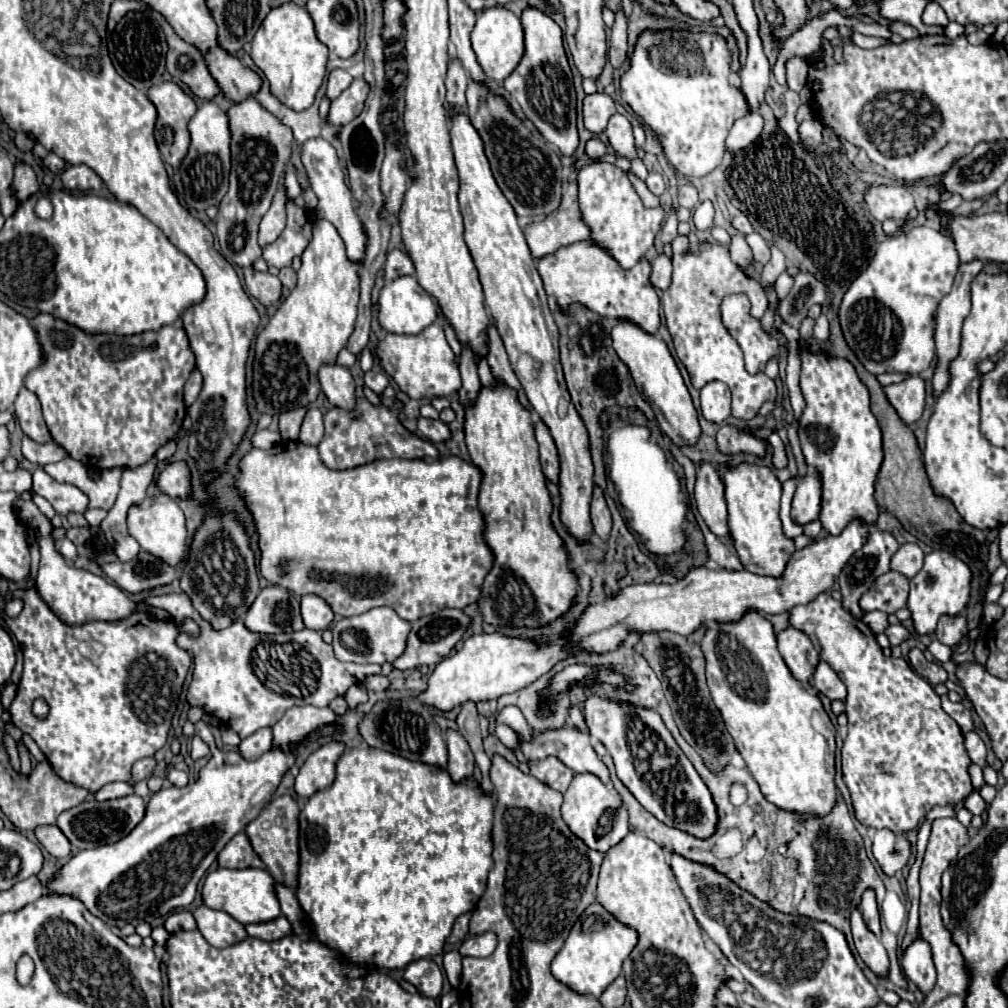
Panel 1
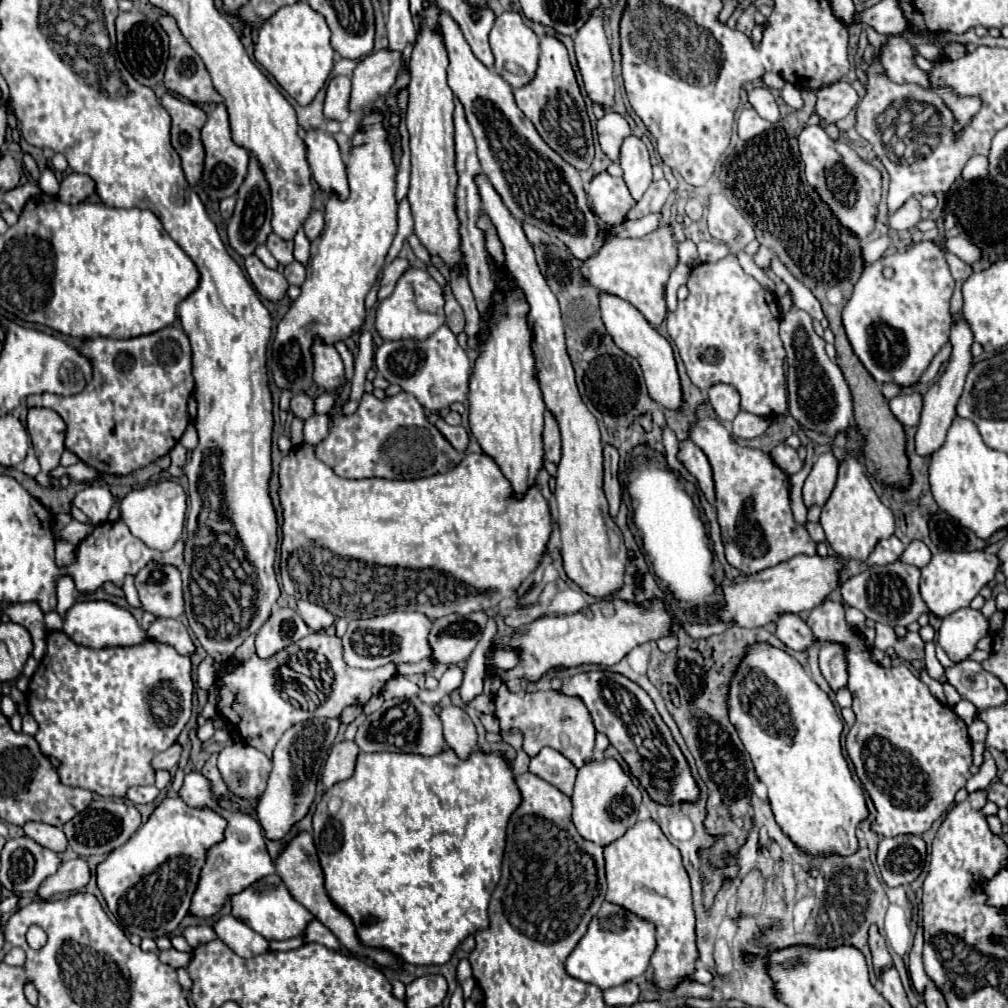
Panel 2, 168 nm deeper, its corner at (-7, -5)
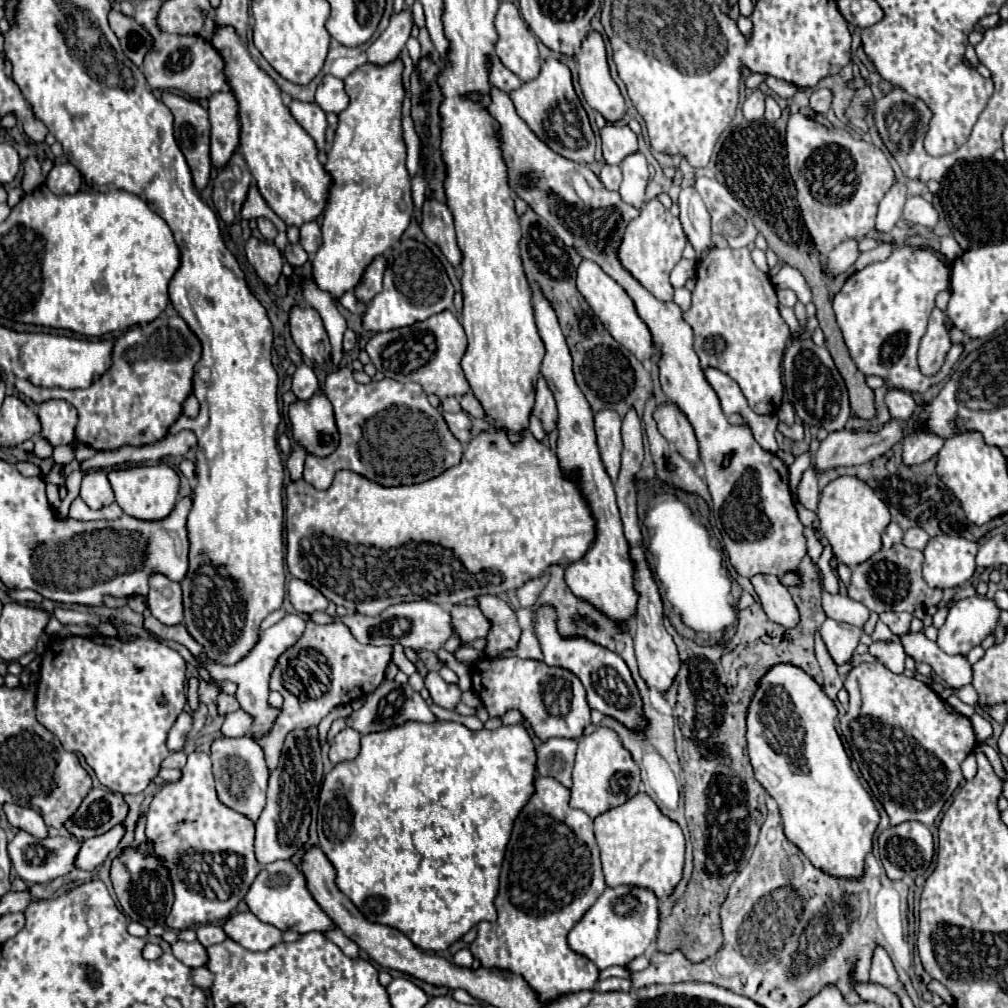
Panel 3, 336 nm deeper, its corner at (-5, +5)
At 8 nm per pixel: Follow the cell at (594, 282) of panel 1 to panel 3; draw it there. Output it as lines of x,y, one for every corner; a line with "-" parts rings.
649,200
641,214
627,226
621,248
619,260
655,298
659,300
673,300
673,286
669,282
669,272
681,260
683,254
683,228
677,216
669,212
659,200

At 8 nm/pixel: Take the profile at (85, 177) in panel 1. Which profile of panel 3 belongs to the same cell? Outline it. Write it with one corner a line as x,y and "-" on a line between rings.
69,162
55,164
51,172
45,176
45,186
53,194
75,194
81,188
81,174

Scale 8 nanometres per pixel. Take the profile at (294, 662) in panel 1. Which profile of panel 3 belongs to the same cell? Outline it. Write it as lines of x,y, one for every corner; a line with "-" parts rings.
309,620
305,634
279,658
271,674
271,690
279,690
285,702
271,734
259,740
265,752
267,768
275,770
283,742
291,730
317,726
333,708
373,692
385,678
391,652
391,646
367,646
357,642
345,624
319,626

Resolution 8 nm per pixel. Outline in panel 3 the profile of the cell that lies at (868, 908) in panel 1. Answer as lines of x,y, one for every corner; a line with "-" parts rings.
877,948
873,954
873,966
871,966
871,978
869,982
881,984
897,994
900,990
901,983
898,979
897,972
893,968
893,962
889,954
883,948

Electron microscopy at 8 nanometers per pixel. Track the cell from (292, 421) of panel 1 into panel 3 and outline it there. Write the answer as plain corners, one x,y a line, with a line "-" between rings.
301,364
297,368
297,372
293,374
293,388
291,390
299,400
309,400
319,390
319,382
317,382
313,368
309,368
307,364

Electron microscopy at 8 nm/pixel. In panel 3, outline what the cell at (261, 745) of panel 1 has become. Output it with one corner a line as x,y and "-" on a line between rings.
245,736
219,738
211,746
211,762
213,762
213,776
215,776
219,800
225,806
233,808
235,812
243,814
245,818
251,818
251,822
257,822
265,806
265,790
267,790
267,778
269,778
263,750
251,738
245,738

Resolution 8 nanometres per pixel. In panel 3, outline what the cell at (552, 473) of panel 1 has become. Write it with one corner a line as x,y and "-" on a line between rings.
539,376
537,386
535,386
535,406
533,406
533,414
543,422
545,432
551,432
557,424
557,406
555,406
555,398
545,382
543,376

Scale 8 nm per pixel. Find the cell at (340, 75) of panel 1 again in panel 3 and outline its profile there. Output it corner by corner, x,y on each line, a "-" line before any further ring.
323,76
323,82
317,88
315,94
315,104
319,104
325,112
335,112
339,114
341,110
347,108
347,94
343,90
343,80
333,78
333,76

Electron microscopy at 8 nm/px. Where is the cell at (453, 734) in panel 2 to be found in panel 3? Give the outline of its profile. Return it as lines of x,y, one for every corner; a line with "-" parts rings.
427,672
425,676
425,688
431,694
431,700
441,706
441,708
449,708
453,710
455,704
461,700
461,690
457,684
447,684
439,672

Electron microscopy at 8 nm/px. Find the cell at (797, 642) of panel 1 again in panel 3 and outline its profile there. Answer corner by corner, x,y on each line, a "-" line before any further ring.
755,574
751,578
751,584
753,584
769,620
773,620
785,628
791,628
799,622
797,606
793,602
791,594
787,592
787,588
779,582
779,576

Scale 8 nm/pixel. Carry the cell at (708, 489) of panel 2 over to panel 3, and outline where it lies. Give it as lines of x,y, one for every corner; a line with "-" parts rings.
663,402
653,412
653,418
657,422
657,428
661,436
671,442
671,446
689,462
699,462
699,446
693,432
693,426
689,424
687,416
673,404

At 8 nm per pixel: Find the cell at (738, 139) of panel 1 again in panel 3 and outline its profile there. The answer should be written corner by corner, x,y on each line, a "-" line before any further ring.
753,90
753,94
747,96
743,104
743,116
747,120
759,120
763,118
763,110
765,110
765,94
761,90

